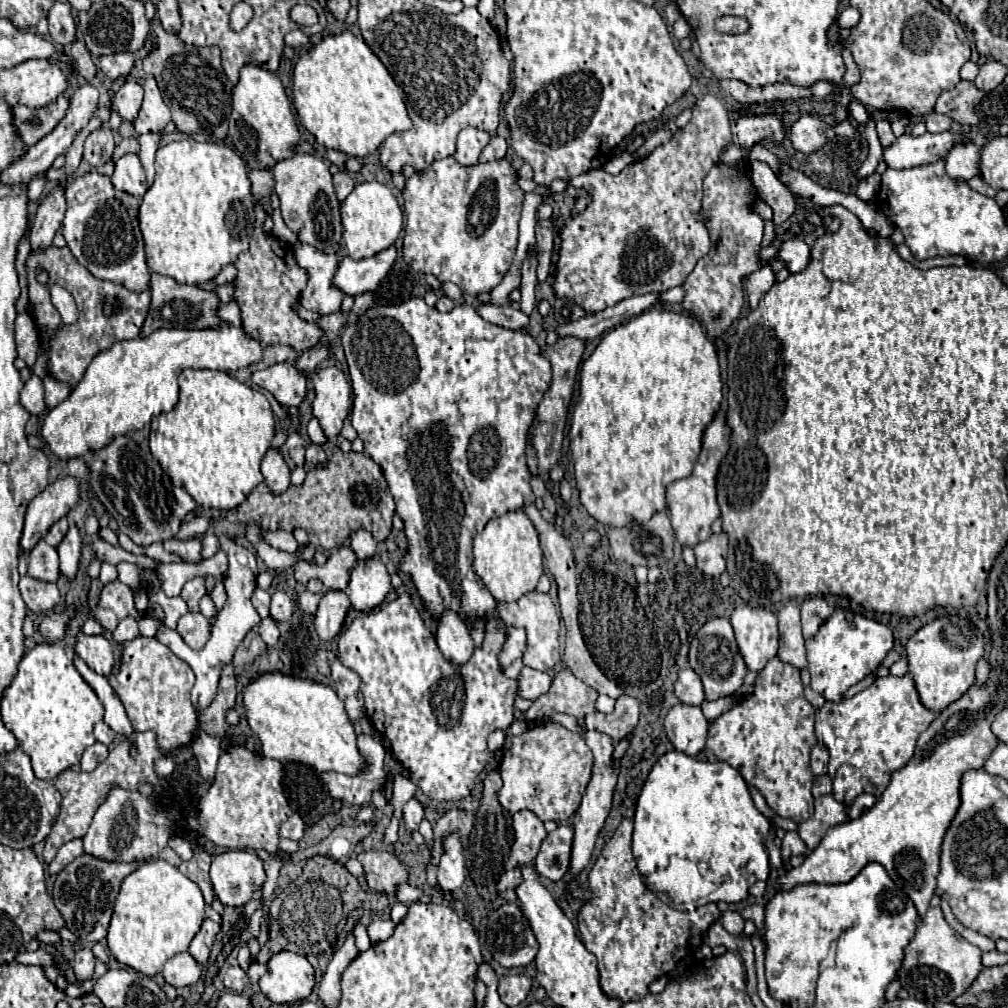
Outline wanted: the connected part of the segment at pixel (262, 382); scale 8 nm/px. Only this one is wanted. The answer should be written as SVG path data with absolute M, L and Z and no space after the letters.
M290 362L272 364L250 376L256 386L266 388L282 406L298 406L306 394L306 376Z

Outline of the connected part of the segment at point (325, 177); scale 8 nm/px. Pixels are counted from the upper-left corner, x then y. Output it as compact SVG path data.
M296 154L294 158L282 160L272 170L276 180L276 194L280 198L280 210L286 226L298 236L298 242L310 244L316 250L324 254L344 254L344 242L342 242L342 222L340 222L340 202L336 198L334 186L332 186L332 174L324 160L312 156L312 154Z

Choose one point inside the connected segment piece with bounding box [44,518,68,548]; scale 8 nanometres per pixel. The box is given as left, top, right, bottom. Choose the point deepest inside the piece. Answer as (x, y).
(58, 531)

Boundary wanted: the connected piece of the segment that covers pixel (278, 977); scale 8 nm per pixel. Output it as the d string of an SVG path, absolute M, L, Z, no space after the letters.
M282 950L270 958L268 970L258 984L276 1004L298 1002L304 1000L316 984L314 968L304 956Z

